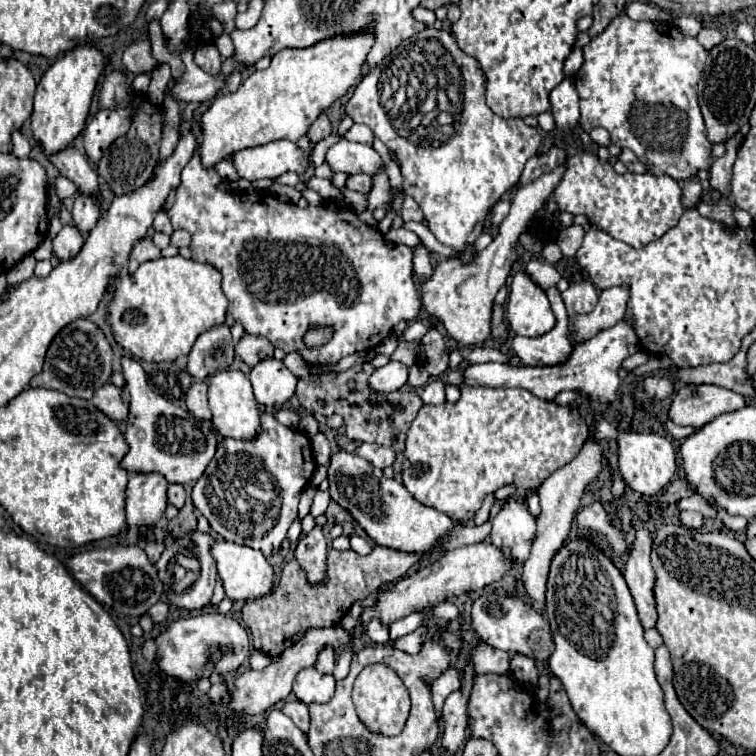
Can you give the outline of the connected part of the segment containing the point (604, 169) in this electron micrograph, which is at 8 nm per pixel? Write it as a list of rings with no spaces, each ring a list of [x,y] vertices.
[[[591,152],[575,154],[567,160],[561,182],[553,198],[561,212],[587,214],[591,224],[607,230],[615,240],[633,248],[643,248],[647,242],[663,236],[675,222],[679,222],[685,206],[681,202],[681,188],[669,176],[653,174],[617,174],[609,162],[599,162]]]

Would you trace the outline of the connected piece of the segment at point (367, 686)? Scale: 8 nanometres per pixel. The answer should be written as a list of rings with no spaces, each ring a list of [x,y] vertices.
[[[371,664],[357,676],[353,686],[353,702],[357,708],[359,720],[367,726],[367,730],[381,736],[397,736],[403,730],[409,716],[409,704],[411,704],[401,678],[383,664]]]

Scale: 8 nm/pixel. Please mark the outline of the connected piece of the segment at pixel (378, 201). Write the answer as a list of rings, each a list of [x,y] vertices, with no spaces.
[[[383,166],[373,176],[371,190],[365,194],[365,198],[367,198],[367,208],[369,210],[375,210],[375,208],[387,210],[387,206],[391,202],[391,186],[389,186],[389,178],[387,178],[387,172],[385,172]]]

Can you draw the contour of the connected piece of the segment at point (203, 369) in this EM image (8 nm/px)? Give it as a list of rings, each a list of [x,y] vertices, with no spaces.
[[[225,324],[203,332],[189,352],[187,372],[197,380],[205,380],[215,372],[227,370],[233,362],[233,346],[229,326]]]

